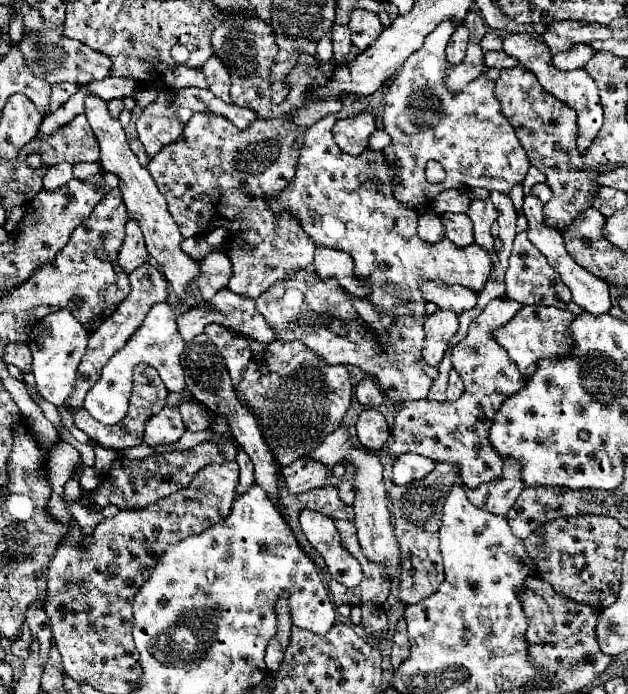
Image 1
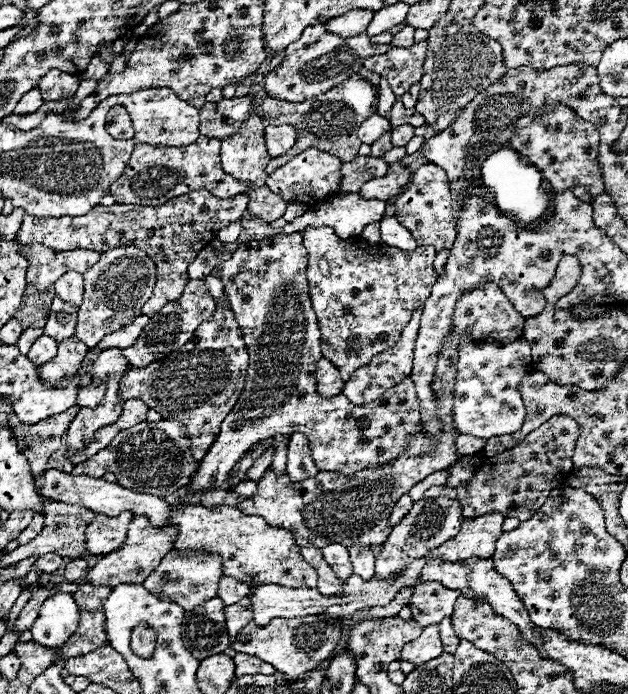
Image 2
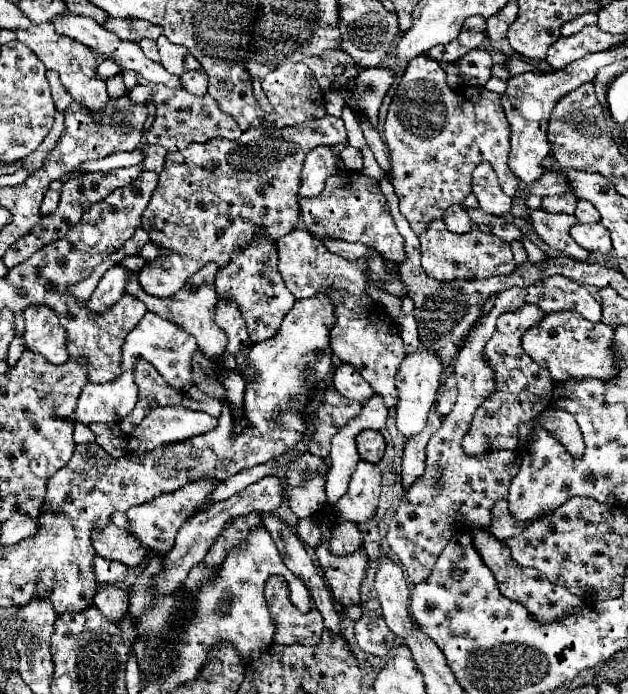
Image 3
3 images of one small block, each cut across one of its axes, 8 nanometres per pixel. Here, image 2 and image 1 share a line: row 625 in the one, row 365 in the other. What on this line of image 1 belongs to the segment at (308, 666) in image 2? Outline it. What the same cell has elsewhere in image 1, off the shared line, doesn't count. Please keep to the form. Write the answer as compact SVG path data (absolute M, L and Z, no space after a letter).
M270 342L264 356L270 368L268 376L260 376L254 362L248 364L244 378L236 390L240 402L260 416L262 436L282 466L310 454L322 438L334 432L352 400L352 384L344 366L330 366L314 356L302 342Z

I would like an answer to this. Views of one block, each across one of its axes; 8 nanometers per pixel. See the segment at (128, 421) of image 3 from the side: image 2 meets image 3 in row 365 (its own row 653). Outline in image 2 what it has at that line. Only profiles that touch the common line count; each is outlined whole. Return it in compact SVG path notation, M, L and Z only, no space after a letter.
M136 628L132 632L132 652L138 656L152 656L152 652L154 652L154 630Z

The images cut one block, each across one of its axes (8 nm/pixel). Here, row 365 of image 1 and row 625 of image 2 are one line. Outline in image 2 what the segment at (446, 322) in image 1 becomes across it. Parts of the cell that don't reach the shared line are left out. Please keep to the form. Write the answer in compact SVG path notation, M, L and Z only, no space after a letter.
M430 624L422 630L420 638L408 642L402 648L402 656L400 660L410 660L412 664L424 664L426 660L438 658L442 654L442 642L440 642L440 634L438 634L438 624Z

